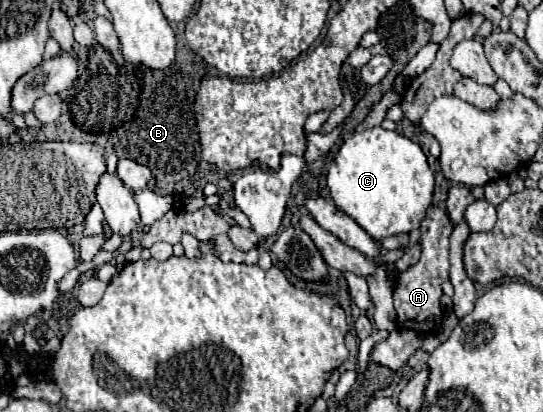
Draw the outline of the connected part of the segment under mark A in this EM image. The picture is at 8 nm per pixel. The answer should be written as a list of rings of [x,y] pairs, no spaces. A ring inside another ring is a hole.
[[[431,206],[427,210],[425,220],[421,222],[421,232],[421,258],[413,268],[399,274],[393,300],[399,324],[403,328],[411,328],[417,332],[433,332],[439,328],[443,316],[439,298],[441,284],[449,278],[449,236],[453,232],[453,224],[445,210]]]

